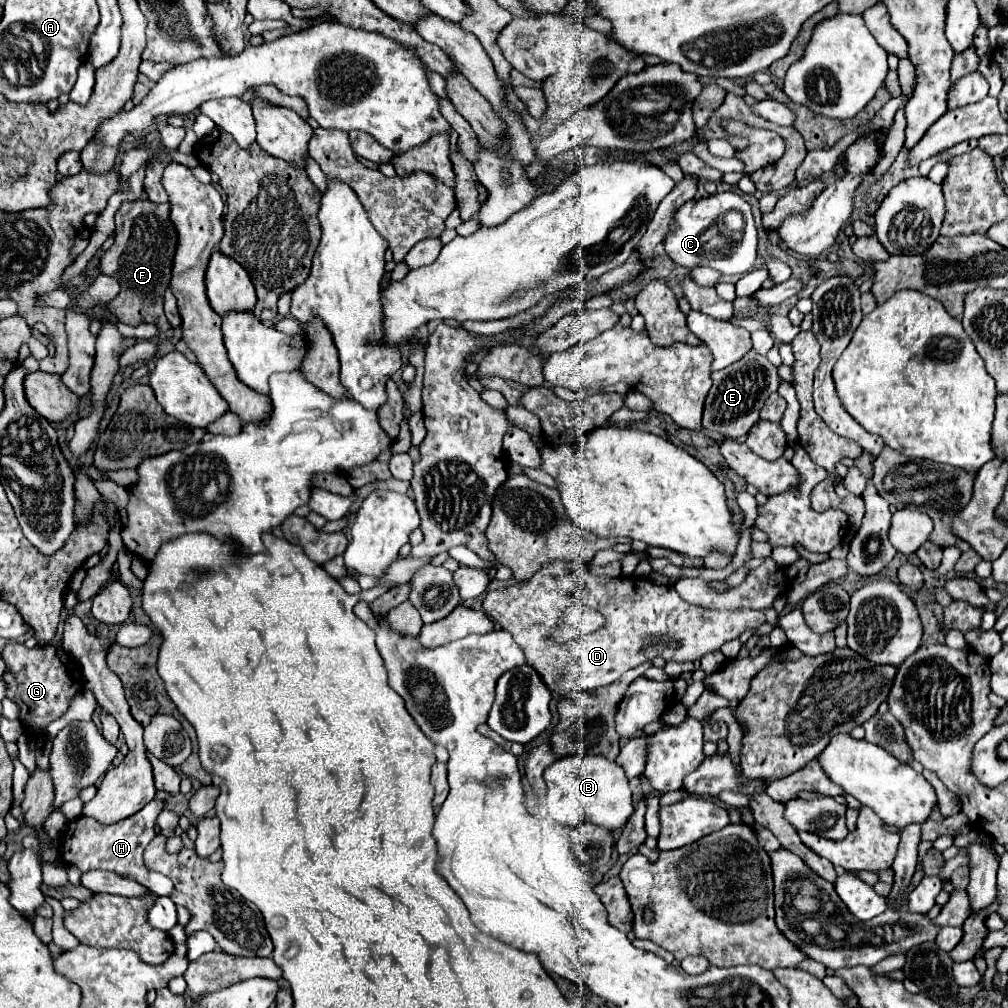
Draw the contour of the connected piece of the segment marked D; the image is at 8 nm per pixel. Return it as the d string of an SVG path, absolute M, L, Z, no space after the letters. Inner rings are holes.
M564 560L546 562L544 568L540 568L526 584L490 590L482 602L482 608L490 620L498 622L506 632L512 634L516 644L522 646L522 650L526 652L526 662L544 678L546 686L552 692L556 692L554 688L560 688L560 686L564 690L569 689L576 693L608 686L614 680L618 680L624 672L628 672L630 668L636 668L638 664L644 664L644 662L652 660L654 656L664 656L664 660L674 660L674 662L694 662L694 660L700 660L708 652L720 650L722 644L726 644L734 638L740 638L742 632L746 632L750 628L758 628L766 622L764 612L760 612L760 610L748 610L748 608L710 610L710 608L702 608L702 606L688 604L686 600L682 600L674 588L656 586L648 578L596 576L596 574L586 572L582 566L578 566L578 564L570 566L570 562L564 562ZM568 602L582 602L586 606L582 606L582 604L568 606ZM552 626L556 626L556 628L550 634L550 640L560 642L560 644L568 642L568 646L556 646L556 644L546 640L548 630L552 630ZM574 638L582 638L582 640L570 642Z

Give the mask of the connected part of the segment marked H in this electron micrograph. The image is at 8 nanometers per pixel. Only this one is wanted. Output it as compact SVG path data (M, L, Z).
M152 800L134 816L130 816L122 822L116 822L116 824L110 824L110 826L82 816L82 818L68 824L68 830L64 832L64 836L58 844L58 852L60 852L64 862L78 866L80 872L88 872L88 870L96 870L96 868L110 870L114 874L120 874L124 878L140 882L142 886L146 886L148 890L152 890L160 896L170 896L174 890L174 882L160 872L148 870L144 866L144 860L142 860L144 848L156 836L156 824L154 822L156 822L162 808L164 808L164 804L160 800Z

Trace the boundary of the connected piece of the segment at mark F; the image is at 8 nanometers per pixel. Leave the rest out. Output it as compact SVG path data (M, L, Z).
M150 200L122 204L116 214L116 240L100 258L100 272L120 282L118 296L108 304L108 310L120 322L130 326L152 322L160 332L170 330L164 314L164 292L170 288L176 248L178 234L170 220L170 204L154 204Z

